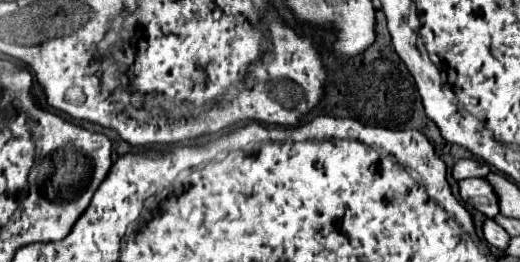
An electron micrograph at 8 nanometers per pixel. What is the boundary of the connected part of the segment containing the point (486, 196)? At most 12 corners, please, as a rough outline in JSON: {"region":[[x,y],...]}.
{"region":[[485,178],[459,182],[459,196],[493,218],[497,196]]}

